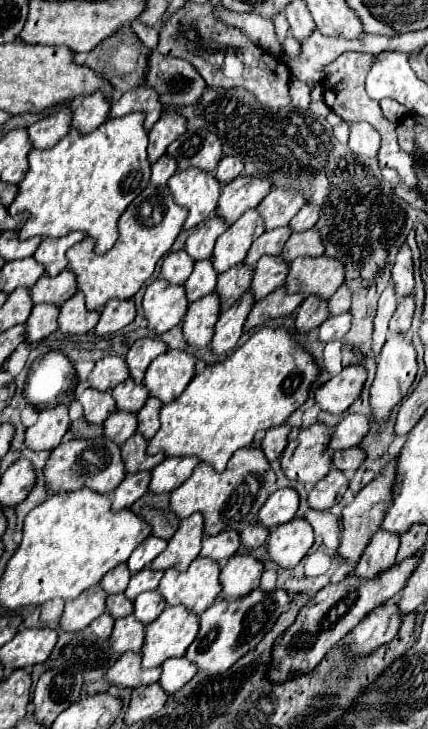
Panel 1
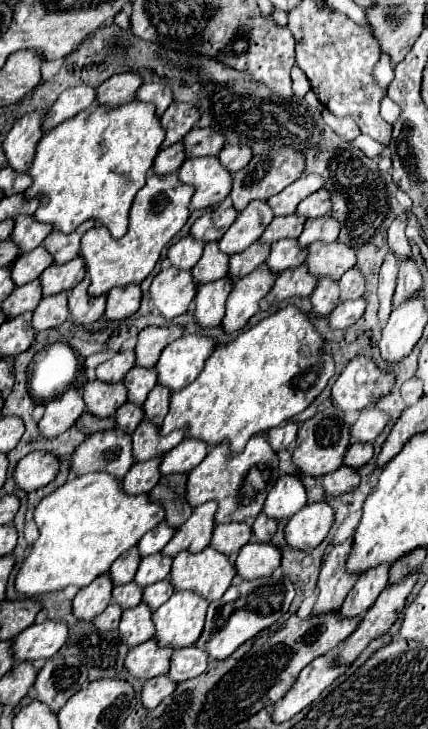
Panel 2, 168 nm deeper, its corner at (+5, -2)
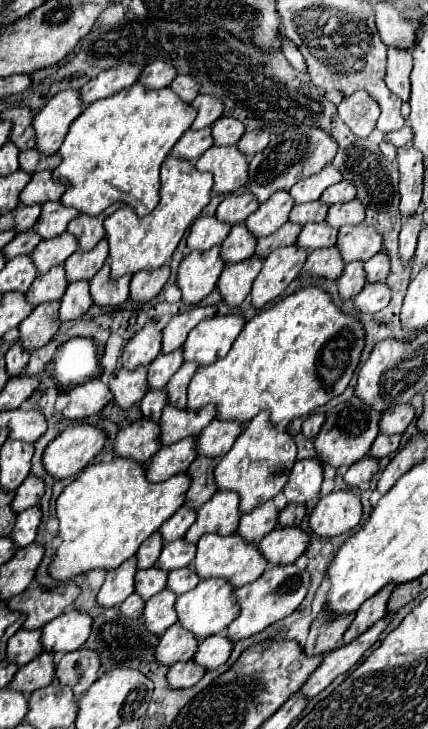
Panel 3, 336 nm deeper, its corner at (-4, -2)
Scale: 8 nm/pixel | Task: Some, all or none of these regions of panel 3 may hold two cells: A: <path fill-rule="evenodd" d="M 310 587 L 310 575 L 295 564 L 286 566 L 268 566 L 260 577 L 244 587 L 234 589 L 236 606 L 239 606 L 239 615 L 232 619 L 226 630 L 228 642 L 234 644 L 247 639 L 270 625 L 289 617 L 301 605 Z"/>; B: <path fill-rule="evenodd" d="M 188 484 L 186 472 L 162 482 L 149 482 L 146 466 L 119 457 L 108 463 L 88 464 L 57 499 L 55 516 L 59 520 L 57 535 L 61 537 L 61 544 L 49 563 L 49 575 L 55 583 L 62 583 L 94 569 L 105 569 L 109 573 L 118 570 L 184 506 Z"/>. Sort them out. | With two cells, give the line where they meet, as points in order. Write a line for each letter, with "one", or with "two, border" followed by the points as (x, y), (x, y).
A: one
B: one

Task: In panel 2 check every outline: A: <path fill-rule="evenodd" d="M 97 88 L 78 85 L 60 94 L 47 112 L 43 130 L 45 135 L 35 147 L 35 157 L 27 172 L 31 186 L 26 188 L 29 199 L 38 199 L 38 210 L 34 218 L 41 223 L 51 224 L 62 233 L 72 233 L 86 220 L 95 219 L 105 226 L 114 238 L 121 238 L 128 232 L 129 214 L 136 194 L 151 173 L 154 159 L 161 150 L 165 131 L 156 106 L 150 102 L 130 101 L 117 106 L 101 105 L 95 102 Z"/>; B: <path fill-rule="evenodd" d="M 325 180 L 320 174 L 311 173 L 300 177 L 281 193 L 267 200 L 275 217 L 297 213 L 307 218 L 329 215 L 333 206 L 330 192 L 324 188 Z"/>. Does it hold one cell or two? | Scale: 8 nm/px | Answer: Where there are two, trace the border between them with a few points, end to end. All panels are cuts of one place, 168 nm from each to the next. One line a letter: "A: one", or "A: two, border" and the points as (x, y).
A: two, border (95, 102), (92, 102), (70, 118), (66, 118), (45, 132)
B: two, border (323, 188), (308, 194), (297, 205), (296, 211)

